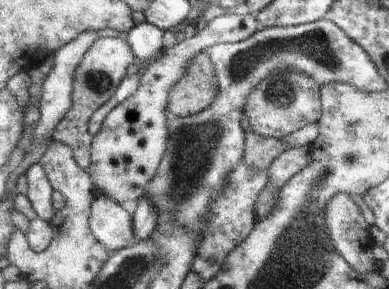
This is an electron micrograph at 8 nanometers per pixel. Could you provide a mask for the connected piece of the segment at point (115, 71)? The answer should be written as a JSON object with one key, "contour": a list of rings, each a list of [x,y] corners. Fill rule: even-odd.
{"contour":[[[124,35],[119,38],[101,37],[87,49],[87,53],[83,55],[77,69],[73,71],[72,105],[64,114],[63,119],[57,123],[57,127],[53,129],[51,139],[70,147],[71,153],[74,153],[74,158],[77,159],[78,165],[82,169],[87,169],[91,165],[93,138],[88,131],[89,119],[97,109],[100,109],[113,97],[127,73],[127,67],[133,61],[135,61],[135,57],[133,57],[130,43],[126,41]]]}

